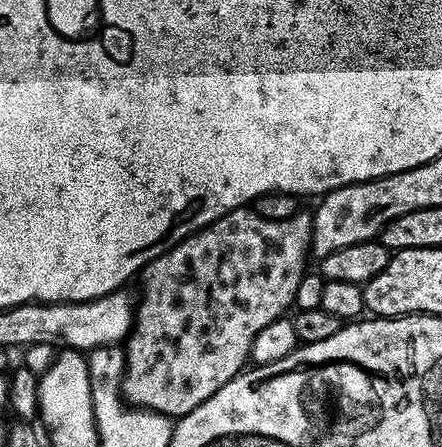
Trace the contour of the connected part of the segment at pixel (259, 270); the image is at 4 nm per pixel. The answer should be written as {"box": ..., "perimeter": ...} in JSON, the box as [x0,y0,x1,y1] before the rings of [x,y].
{"box":[123,207,311,418],"perimeter":[[[250,207],[235,208],[191,236],[185,237],[181,243],[175,244],[168,252],[163,252],[157,258],[150,260],[137,276],[137,280],[143,283],[143,289],[140,290],[139,296],[137,292],[135,322],[125,341],[127,361],[123,367],[123,399],[136,408],[146,408],[148,412],[159,412],[162,416],[172,418],[188,416],[194,408],[201,406],[201,402],[205,402],[210,396],[217,394],[217,390],[221,390],[221,386],[225,386],[231,379],[244,371],[246,364],[243,363],[248,363],[251,347],[257,334],[261,334],[261,330],[265,330],[265,326],[269,326],[269,322],[280,319],[286,313],[283,311],[287,307],[291,308],[295,303],[298,287],[301,285],[304,273],[309,268],[307,260],[309,261],[311,251],[311,218],[310,211],[300,210],[294,216],[284,220],[270,220],[261,218],[261,214],[257,214]]]}

